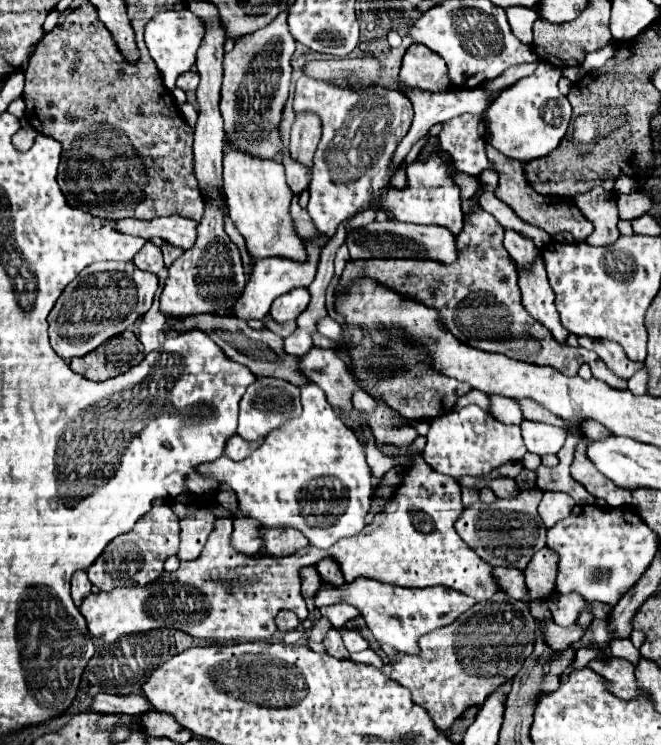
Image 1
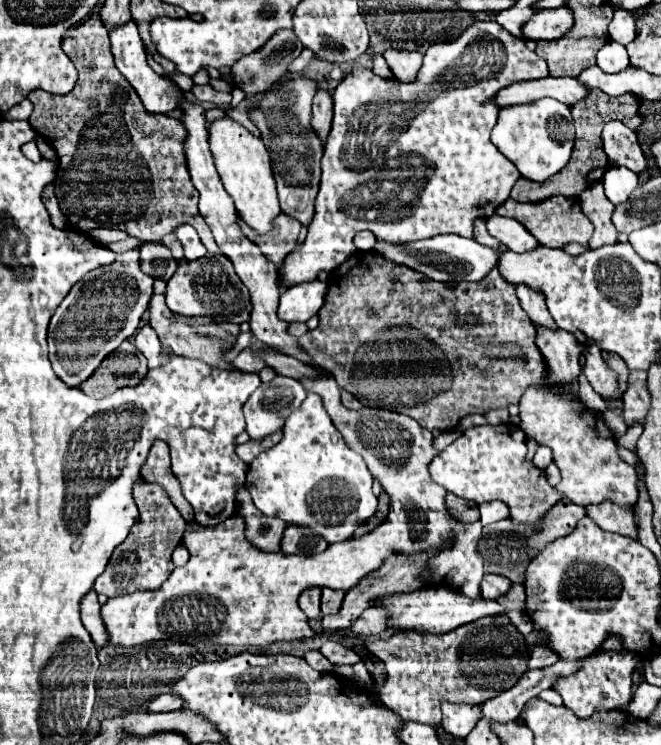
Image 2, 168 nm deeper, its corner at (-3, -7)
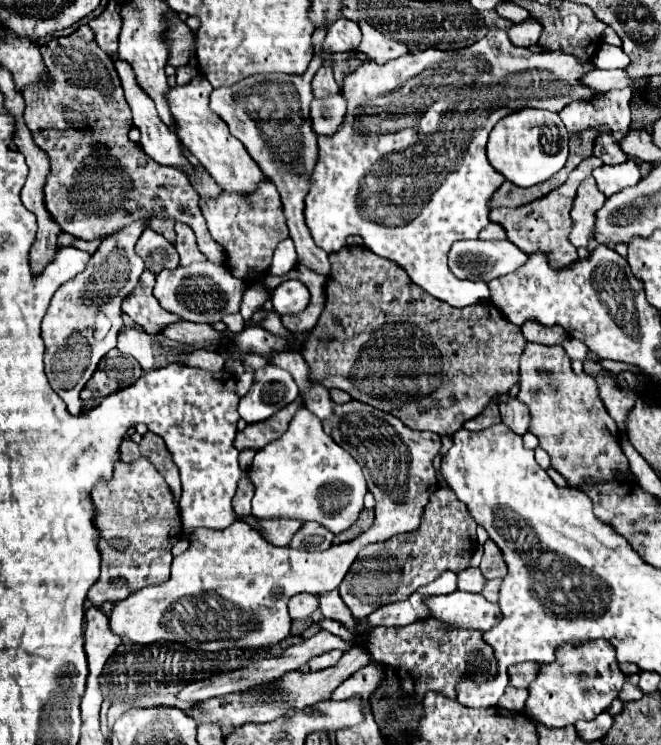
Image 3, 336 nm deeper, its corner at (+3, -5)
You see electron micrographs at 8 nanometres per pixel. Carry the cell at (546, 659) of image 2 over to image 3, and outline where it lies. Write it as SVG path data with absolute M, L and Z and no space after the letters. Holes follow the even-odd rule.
M524 661L524 663L512 665L508 669L510 685L518 687L518 689L526 689L534 681L536 673L538 673L538 663L534 663L534 661Z

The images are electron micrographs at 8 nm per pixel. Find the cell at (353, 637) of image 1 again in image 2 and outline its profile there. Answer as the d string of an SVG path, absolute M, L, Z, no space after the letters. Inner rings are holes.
M326 641L320 647L320 653L334 665L354 665L354 663L362 661L362 657L358 657L358 653L354 649L346 649L338 641Z

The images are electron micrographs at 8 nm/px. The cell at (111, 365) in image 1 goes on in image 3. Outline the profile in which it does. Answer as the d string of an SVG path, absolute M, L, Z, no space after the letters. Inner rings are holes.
M96 371L94 377L86 383L86 389L82 389L82 399L88 401L88 399L104 399L106 395L114 393L120 389L120 383L118 381L112 381L104 371Z

